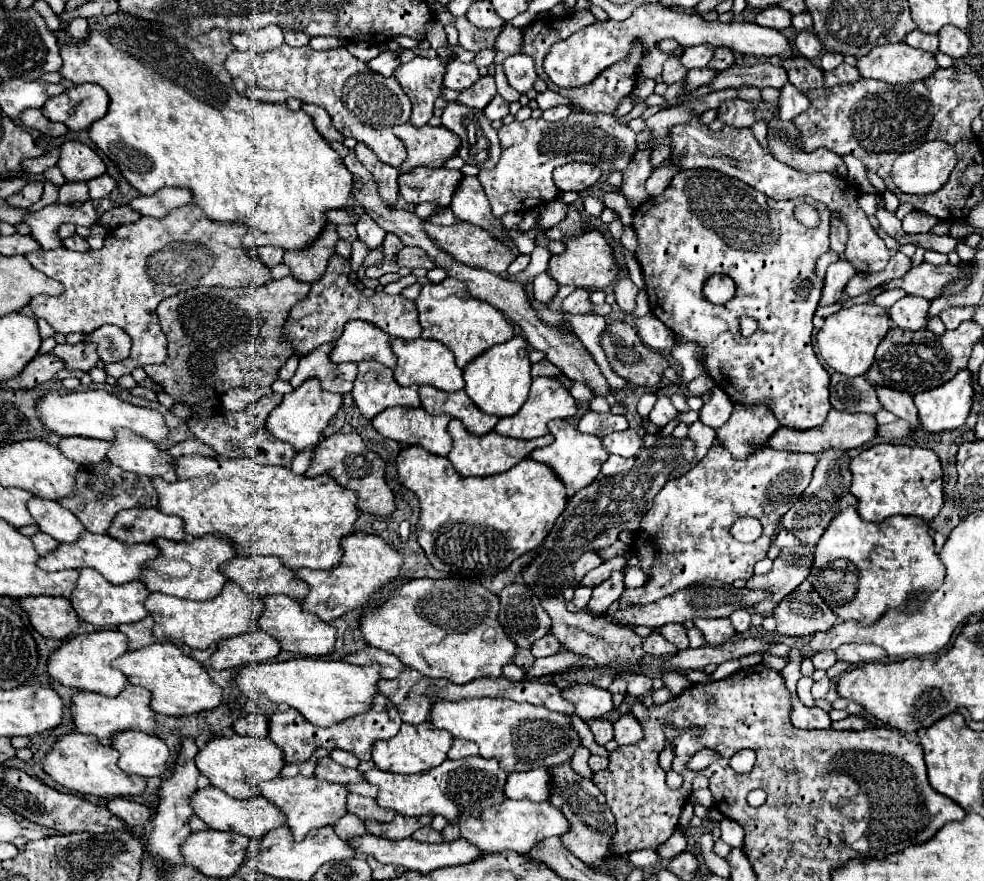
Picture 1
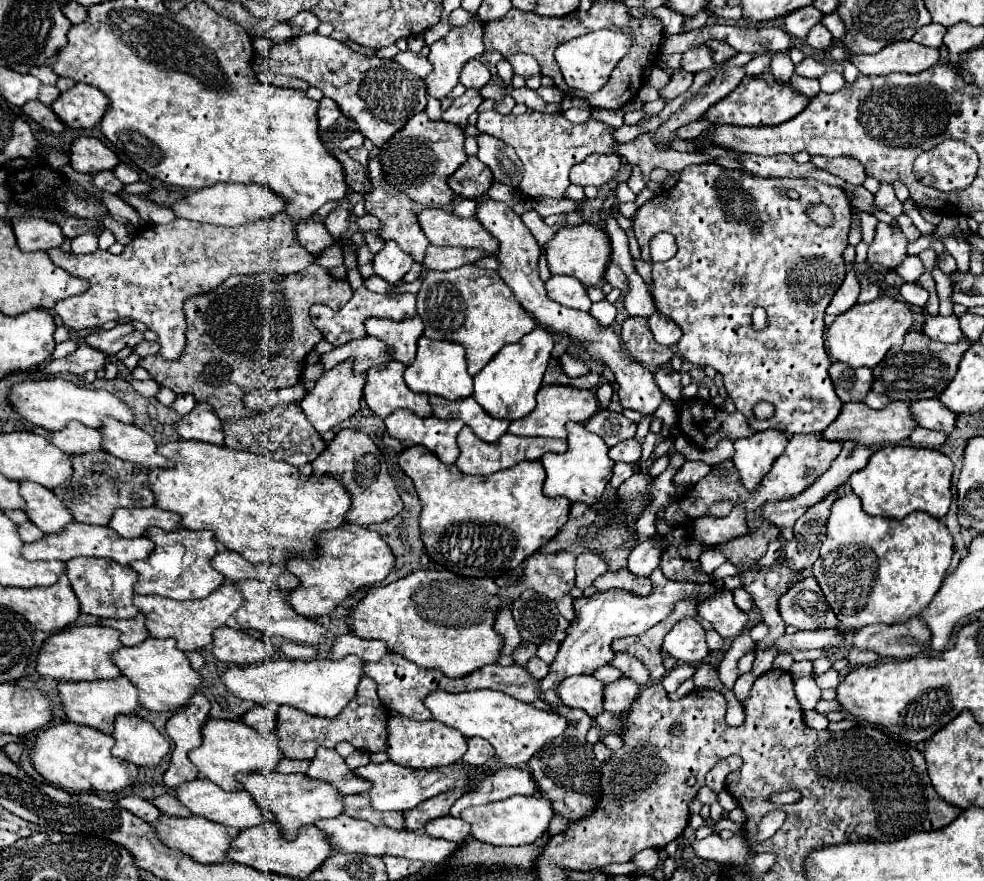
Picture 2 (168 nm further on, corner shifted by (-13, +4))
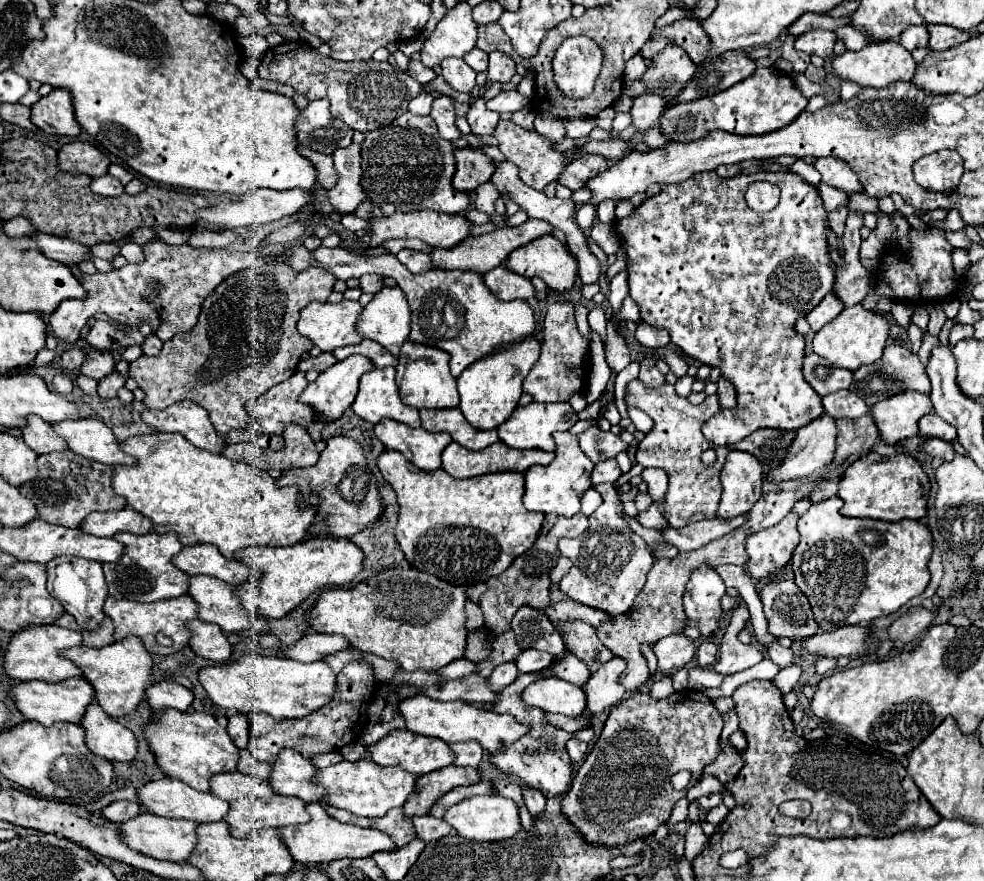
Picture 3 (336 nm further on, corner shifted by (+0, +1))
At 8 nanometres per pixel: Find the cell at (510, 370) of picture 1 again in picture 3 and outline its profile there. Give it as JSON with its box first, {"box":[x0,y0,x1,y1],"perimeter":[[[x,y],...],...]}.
{"box":[457,337,539,429],"perimeter":[[[527,337],[523,343],[503,347],[503,351],[497,351],[491,355],[491,359],[481,359],[481,363],[473,363],[459,375],[457,379],[457,389],[461,395],[459,409],[465,415],[465,419],[475,427],[475,429],[495,429],[503,421],[507,421],[517,407],[517,401],[523,393],[521,383],[531,371],[535,359],[539,357],[539,341],[533,337]]]}

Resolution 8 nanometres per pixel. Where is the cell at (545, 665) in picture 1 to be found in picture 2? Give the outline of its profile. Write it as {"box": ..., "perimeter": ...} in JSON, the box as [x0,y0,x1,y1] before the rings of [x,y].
{"box":[526,656,550,680],"perimeter":[[[534,656],[534,658],[526,664],[526,668],[528,668],[528,672],[532,672],[532,676],[538,676],[538,680],[542,680],[542,678],[550,672],[550,664],[544,662],[544,660],[540,660],[538,656]]]}

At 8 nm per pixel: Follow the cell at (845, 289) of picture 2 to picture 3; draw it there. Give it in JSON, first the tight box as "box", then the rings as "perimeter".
{"box":[807,295,843,333],"perimeter":[[[827,295],[813,311],[807,313],[807,323],[811,325],[811,331],[817,333],[823,325],[827,325],[829,321],[833,321],[839,313],[843,311],[843,307],[839,307],[839,303],[835,303],[835,295]]]}

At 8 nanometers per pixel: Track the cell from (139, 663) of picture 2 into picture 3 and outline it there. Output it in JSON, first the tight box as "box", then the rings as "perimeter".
{"box":[61,637,153,717],"perimeter":[[[127,637],[99,649],[71,647],[71,649],[61,651],[61,655],[65,659],[71,659],[81,669],[83,677],[93,685],[95,701],[111,717],[121,717],[121,715],[131,713],[141,703],[145,695],[145,687],[151,685],[149,679],[153,671],[153,659],[147,653],[147,649],[141,645],[141,639]]]}

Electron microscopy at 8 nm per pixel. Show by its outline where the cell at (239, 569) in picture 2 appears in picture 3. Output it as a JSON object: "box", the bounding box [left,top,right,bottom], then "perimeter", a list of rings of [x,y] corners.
{"box":[173,543,251,585],"perimeter":[[[199,543],[199,545],[187,545],[183,551],[179,551],[173,559],[177,569],[181,569],[187,575],[209,575],[225,583],[239,585],[251,577],[249,567],[245,563],[239,563],[235,559],[225,559],[213,545]]]}

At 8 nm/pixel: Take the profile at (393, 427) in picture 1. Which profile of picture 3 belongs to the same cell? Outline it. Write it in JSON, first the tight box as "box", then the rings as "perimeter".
{"box":[375,419,453,471],"perimeter":[[[389,419],[375,425],[375,435],[387,449],[403,453],[407,461],[423,471],[441,469],[441,453],[453,441],[447,433],[429,433],[421,427],[411,429]]]}

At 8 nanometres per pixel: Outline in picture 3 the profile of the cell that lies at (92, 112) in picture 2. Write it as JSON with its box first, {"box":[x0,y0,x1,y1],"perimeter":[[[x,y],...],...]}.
{"box":[31,89,81,137],"perimeter":[[[53,89],[49,95],[41,97],[31,107],[31,121],[45,133],[71,137],[81,133],[81,127],[73,115],[71,95],[65,89]]]}

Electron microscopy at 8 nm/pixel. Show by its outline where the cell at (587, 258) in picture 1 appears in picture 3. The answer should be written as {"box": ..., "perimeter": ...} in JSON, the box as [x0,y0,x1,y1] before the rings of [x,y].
{"box":[505,235,577,291],"perimeter":[[[553,235],[517,247],[505,259],[505,265],[509,271],[527,279],[541,277],[553,291],[569,291],[577,277],[577,261]]]}

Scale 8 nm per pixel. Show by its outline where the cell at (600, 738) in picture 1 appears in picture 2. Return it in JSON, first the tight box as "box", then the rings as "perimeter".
{"box":[604,676,638,716],"perimeter":[[[622,676],[618,682],[606,686],[608,692],[604,692],[604,710],[622,716],[626,710],[630,710],[632,702],[638,698],[638,684],[626,676]]]}

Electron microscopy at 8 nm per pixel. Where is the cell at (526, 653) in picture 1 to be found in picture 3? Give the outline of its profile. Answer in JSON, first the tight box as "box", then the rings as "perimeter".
{"box":[475,631,521,677],"perimeter":[[[507,631],[503,635],[497,635],[493,639],[493,643],[491,643],[491,655],[485,661],[477,663],[475,673],[481,675],[481,677],[487,677],[487,673],[491,673],[497,665],[501,665],[505,661],[515,661],[519,653],[521,653],[521,649],[515,643],[513,631]]]}

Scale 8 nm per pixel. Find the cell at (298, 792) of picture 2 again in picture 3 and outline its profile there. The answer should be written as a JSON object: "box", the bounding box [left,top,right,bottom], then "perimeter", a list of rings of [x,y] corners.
{"box":[209,771,307,837],"perimeter":[[[239,771],[215,773],[215,775],[211,775],[209,785],[211,785],[211,789],[209,789],[211,795],[229,803],[229,813],[225,817],[225,823],[229,825],[229,831],[233,837],[243,837],[243,835],[249,835],[251,831],[263,829],[263,827],[285,827],[285,825],[307,823],[305,803],[295,797],[275,795],[267,787],[267,781],[263,781],[263,779],[255,779],[255,777],[249,777]]]}

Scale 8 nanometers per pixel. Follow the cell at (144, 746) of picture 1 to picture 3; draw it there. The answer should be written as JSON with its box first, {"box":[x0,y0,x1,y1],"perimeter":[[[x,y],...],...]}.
{"box":[81,701,137,761],"perimeter":[[[95,701],[87,707],[87,711],[81,719],[81,727],[85,729],[85,743],[95,755],[105,757],[109,761],[131,761],[137,755],[137,741],[135,741],[133,733],[129,729],[125,729],[121,723],[117,723],[115,719],[111,719]]]}

